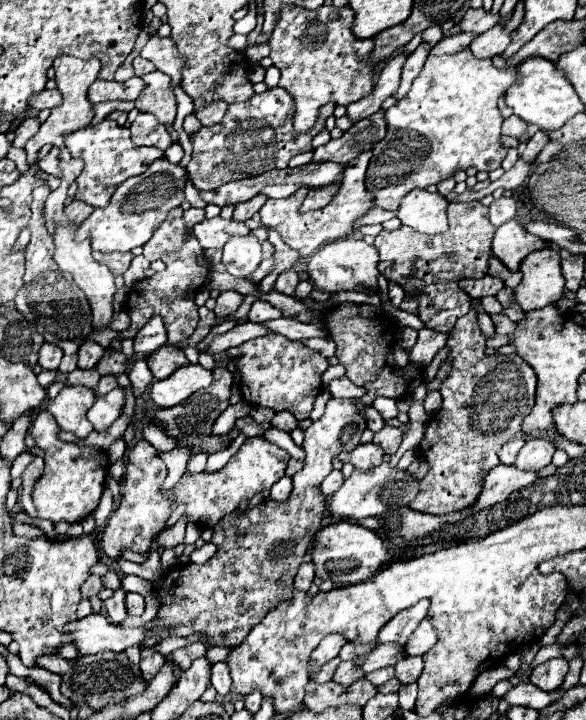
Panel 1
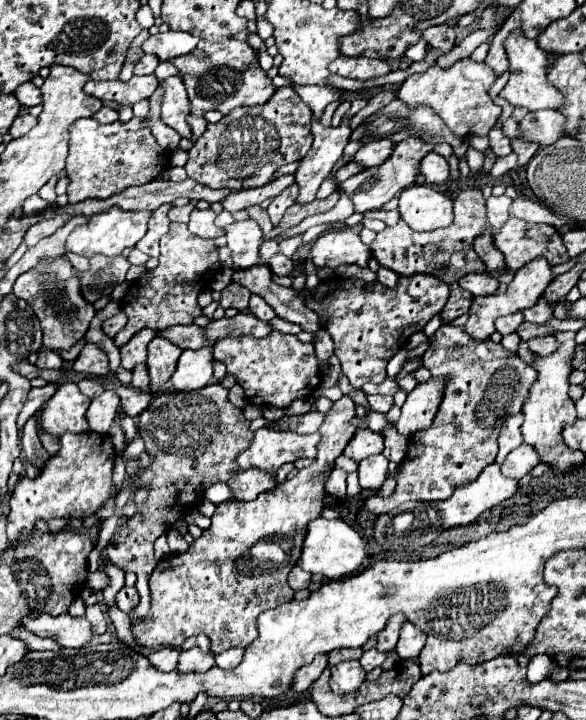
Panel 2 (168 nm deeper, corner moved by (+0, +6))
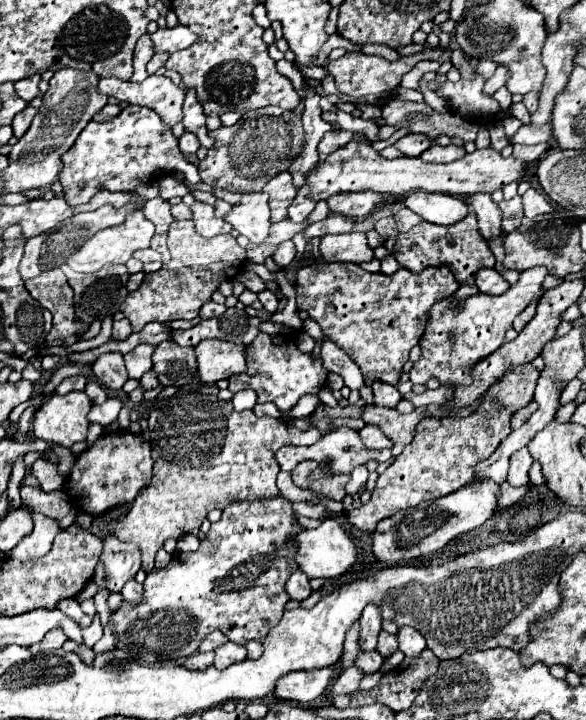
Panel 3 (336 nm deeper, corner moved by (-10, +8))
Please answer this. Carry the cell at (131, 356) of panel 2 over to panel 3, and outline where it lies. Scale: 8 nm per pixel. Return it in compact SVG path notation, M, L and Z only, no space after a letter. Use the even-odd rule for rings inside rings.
M140 344L138 348L134 348L134 352L124 354L124 362L130 378L140 380L144 372L152 370L152 352L154 352L154 346Z

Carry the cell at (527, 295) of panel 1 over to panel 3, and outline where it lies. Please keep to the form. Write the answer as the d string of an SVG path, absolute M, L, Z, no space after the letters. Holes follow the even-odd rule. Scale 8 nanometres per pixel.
M534 266L530 270L520 272L520 280L516 284L512 284L508 288L508 292L500 294L500 296L490 296L490 294L476 294L470 296L466 300L456 300L454 296L436 302L430 310L428 310L428 322L426 322L426 332L420 340L420 348L422 348L422 358L412 366L410 370L410 382L412 384L426 384L430 378L436 378L440 384L444 386L468 386L472 382L472 368L474 364L478 364L482 358L486 358L488 354L492 354L494 350L498 350L504 342L504 334L506 330L512 328L512 320L516 318L516 314L520 314L532 300L542 296L542 282L546 278L548 270L544 266Z

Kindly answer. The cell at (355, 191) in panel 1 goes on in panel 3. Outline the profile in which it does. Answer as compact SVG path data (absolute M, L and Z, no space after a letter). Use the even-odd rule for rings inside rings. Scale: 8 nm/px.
M408 134L400 138L394 146L400 148L406 156L420 156L426 148L430 148L430 138L426 134Z

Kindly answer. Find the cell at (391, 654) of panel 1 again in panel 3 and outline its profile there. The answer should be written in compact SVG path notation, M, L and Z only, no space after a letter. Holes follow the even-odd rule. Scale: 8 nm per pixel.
M358 652L356 660L354 660L354 666L362 672L362 674L374 674L380 670L384 658L378 656L378 652Z

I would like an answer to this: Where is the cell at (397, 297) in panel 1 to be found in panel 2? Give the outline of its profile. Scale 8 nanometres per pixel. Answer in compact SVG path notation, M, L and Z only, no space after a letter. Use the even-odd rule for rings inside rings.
M380 268L378 272L378 282L382 284L382 286L386 286L386 288L396 288L396 284L398 284L398 274L394 272L394 270L388 270L388 268Z

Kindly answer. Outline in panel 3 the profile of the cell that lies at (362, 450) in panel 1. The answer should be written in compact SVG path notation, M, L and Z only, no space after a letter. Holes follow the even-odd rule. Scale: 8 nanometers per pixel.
M366 424L366 426L360 430L360 436L362 436L362 442L364 442L364 446L366 446L366 448L370 448L370 450L392 448L392 442L390 442L390 438L386 438L378 426Z

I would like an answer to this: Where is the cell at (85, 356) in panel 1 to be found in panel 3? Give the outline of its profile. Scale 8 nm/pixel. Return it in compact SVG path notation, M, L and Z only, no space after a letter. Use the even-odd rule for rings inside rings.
M102 354L92 364L92 372L96 374L98 382L108 390L122 390L122 386L128 380L122 354Z

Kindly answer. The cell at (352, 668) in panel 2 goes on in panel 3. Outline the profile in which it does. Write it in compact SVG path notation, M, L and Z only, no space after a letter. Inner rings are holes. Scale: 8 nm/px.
M354 666L342 670L342 674L340 674L338 680L334 682L330 694L332 694L332 696L340 696L340 694L352 694L352 692L356 692L360 678L362 678L362 672L358 672Z

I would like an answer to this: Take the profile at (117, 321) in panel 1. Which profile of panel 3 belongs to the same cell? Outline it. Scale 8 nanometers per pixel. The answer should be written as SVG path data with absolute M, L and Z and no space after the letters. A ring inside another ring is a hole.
M126 318L122 320L114 320L114 328L112 328L112 340L126 340L132 334L130 330L130 322Z

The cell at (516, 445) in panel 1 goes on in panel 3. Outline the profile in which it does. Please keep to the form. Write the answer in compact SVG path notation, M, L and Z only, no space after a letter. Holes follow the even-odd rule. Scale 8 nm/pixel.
M532 400L528 406L524 406L524 408L520 408L514 416L512 416L512 428L520 428L530 416L532 416L532 412L538 408L538 404Z

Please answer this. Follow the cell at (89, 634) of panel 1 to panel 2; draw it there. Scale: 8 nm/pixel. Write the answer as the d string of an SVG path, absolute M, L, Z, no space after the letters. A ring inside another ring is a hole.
M40 614L36 618L24 618L22 626L34 632L36 636L54 638L62 648L82 648L94 636L92 624L86 616L74 618L70 614L62 614L54 618L50 614Z

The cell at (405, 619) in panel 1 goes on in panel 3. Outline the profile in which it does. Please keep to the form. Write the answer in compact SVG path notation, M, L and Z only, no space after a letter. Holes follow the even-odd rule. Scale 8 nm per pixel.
M384 630L378 634L378 646L376 646L376 650L384 656L384 658L388 658L394 650L398 650L398 640L396 640L396 636L394 634L386 634Z

